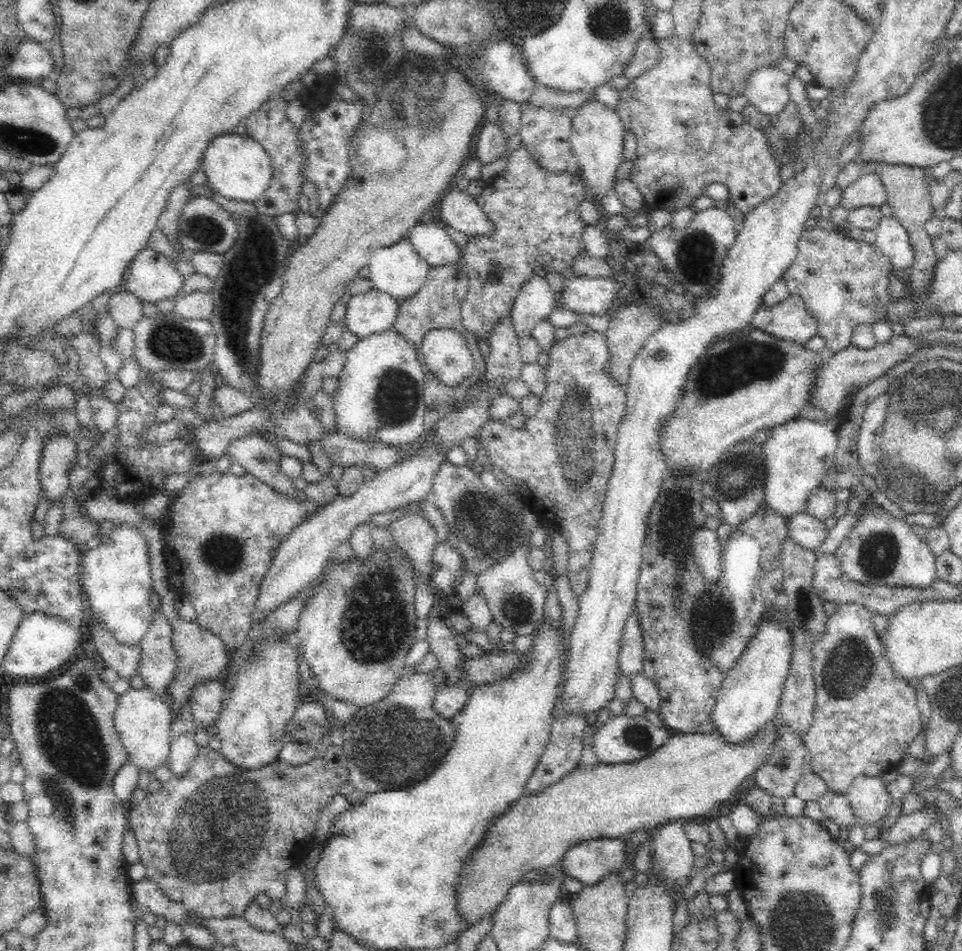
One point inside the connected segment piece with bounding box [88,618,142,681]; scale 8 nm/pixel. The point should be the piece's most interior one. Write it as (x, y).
(125, 659)

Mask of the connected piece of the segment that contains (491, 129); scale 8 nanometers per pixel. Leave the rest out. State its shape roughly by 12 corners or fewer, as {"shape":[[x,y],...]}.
{"shape":[[498,123],[482,124],[475,158],[494,165],[507,151]]}

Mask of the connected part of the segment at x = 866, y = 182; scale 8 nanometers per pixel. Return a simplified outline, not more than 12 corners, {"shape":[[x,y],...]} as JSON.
{"shape":[[872,170],[842,189],[839,206],[881,207],[887,194]]}

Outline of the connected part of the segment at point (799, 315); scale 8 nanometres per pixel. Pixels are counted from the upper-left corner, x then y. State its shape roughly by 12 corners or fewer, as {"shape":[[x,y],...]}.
{"shape":[[799,296],[763,306],[751,324],[800,345],[818,335]]}

